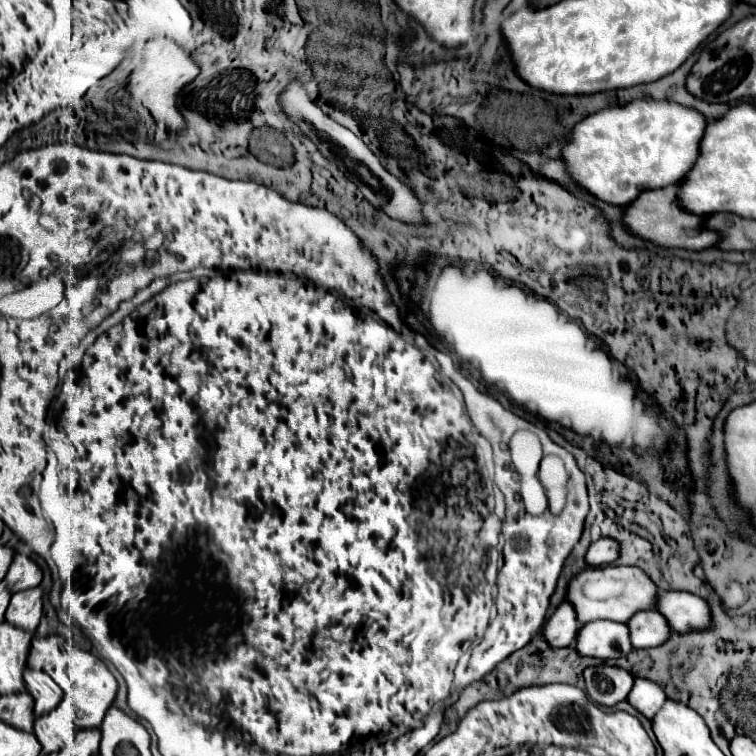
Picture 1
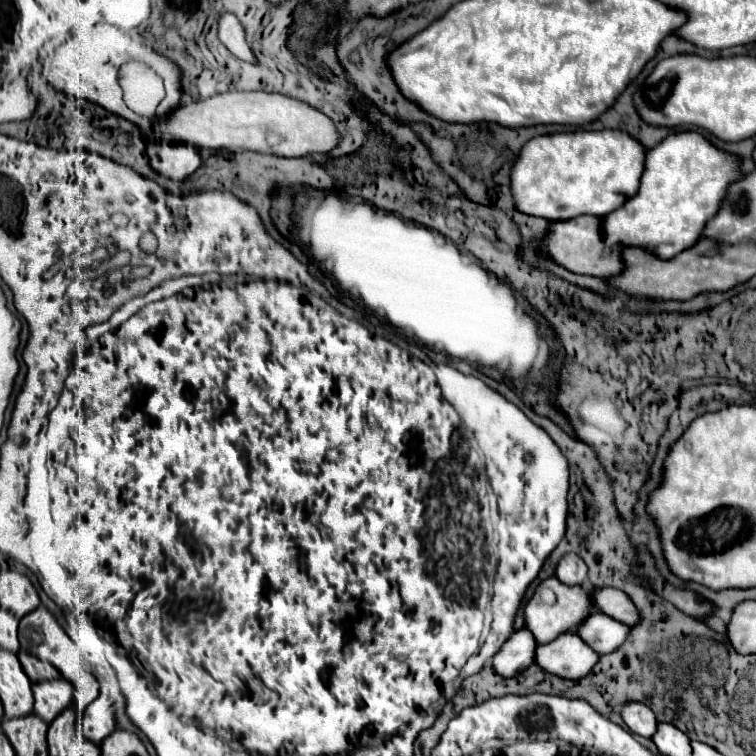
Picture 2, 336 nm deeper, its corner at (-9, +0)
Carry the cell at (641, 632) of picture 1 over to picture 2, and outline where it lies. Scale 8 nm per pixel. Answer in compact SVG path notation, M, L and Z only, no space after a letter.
M592 611L582 625L576 627L576 635L596 653L612 653L616 651L628 637L630 627L622 625L610 617L602 617L602 613Z

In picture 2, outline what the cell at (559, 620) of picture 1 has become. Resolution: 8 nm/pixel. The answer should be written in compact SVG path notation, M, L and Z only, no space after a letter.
M520 629L508 637L508 641L496 651L492 667L502 677L514 677L518 671L534 663L536 643L526 629Z

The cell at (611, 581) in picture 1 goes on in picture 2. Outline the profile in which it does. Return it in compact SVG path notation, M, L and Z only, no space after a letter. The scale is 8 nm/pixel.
M548 577L536 587L532 599L524 607L524 627L532 633L532 637L538 645L544 645L566 631L574 631L576 625L580 625L582 619L586 615L590 615L590 611L592 611L590 593L586 589L560 585L560 581L556 577Z

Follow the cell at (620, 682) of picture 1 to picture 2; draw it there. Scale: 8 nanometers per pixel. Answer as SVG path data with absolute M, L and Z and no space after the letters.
M628 703L622 709L622 719L626 721L626 725L630 727L630 731L634 731L640 737L650 739L656 733L656 717L650 709L646 709L646 705L642 703Z

